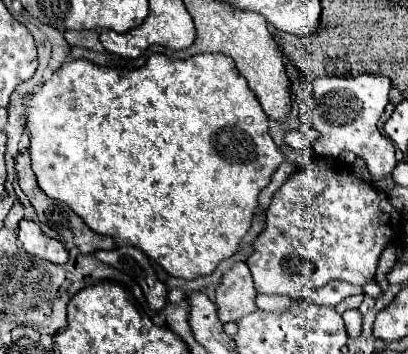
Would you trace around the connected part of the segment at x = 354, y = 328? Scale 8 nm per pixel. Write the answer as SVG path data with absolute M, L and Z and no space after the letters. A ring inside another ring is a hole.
M345 311L342 317L348 335L352 338L358 337L362 331L362 315L358 311Z

